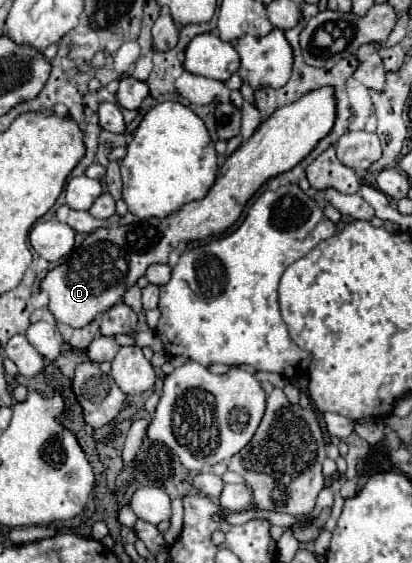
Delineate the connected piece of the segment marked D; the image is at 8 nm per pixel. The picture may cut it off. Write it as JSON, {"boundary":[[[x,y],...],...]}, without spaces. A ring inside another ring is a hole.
{"boundary":[[[325,86],[299,98],[299,102],[279,108],[269,116],[259,130],[241,144],[219,168],[219,176],[203,200],[189,202],[165,218],[149,218],[139,224],[119,228],[99,228],[91,232],[83,244],[57,268],[53,268],[41,288],[49,294],[49,310],[53,316],[73,328],[83,328],[97,314],[123,300],[123,294],[133,286],[151,264],[167,264],[169,254],[179,242],[207,238],[225,232],[237,222],[247,200],[269,178],[297,166],[319,142],[327,136],[335,122],[335,92]],[[241,198],[241,204],[235,200]]]}

